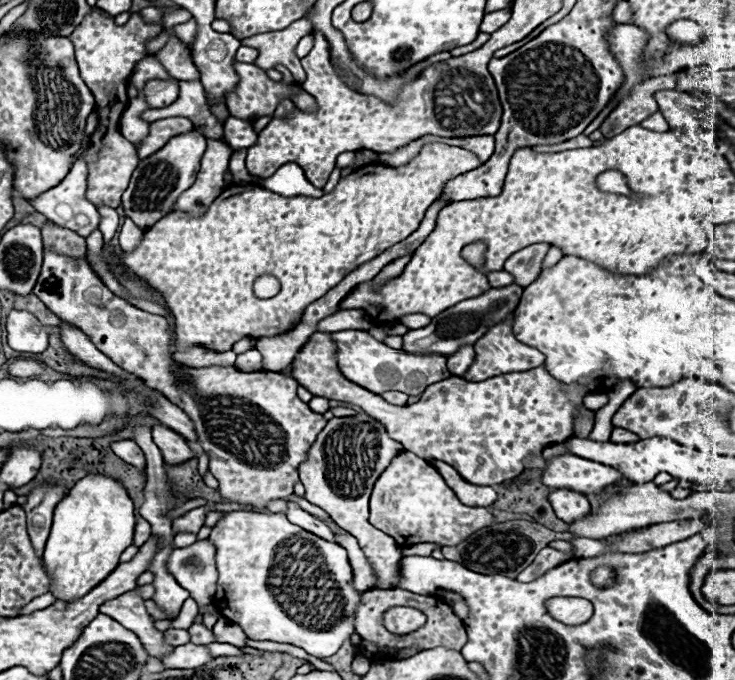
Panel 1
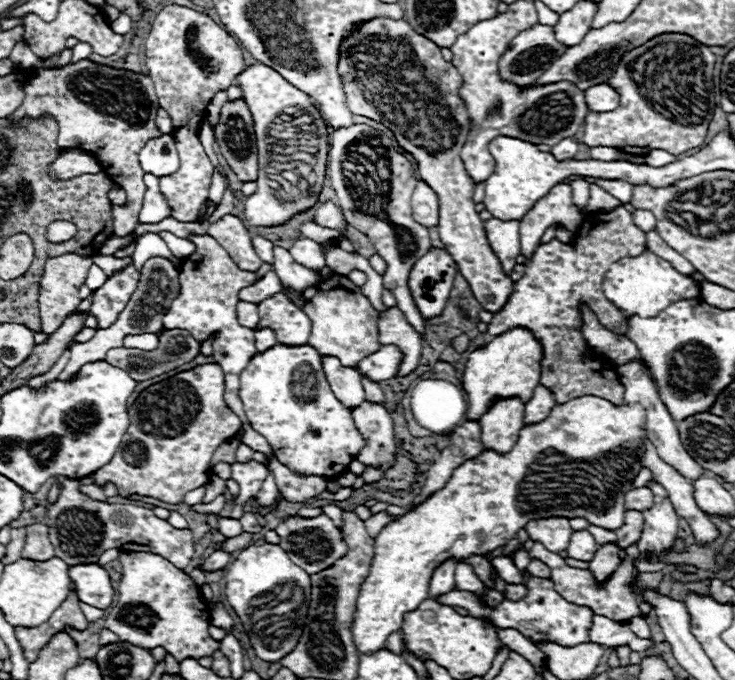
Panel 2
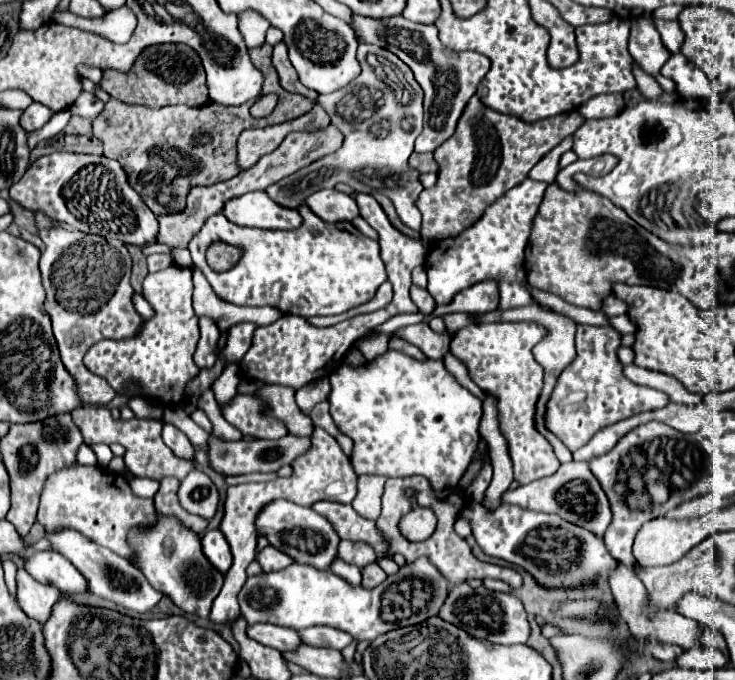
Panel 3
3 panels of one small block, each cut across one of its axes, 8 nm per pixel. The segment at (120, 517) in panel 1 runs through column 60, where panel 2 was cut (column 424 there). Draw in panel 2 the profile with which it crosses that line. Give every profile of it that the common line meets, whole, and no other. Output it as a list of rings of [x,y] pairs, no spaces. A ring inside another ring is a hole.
[[[580,396],[568,400],[566,404],[556,404],[546,420],[528,424],[522,428],[518,442],[506,454],[498,454],[494,450],[484,450],[480,456],[466,460],[458,466],[446,486],[435,492],[423,503],[398,516],[374,538],[374,560],[370,564],[370,572],[360,586],[360,596],[356,602],[352,636],[356,642],[356,650],[360,654],[372,654],[380,650],[386,638],[392,632],[398,632],[404,622],[404,614],[418,608],[422,600],[428,598],[428,584],[434,570],[448,558],[464,560],[472,554],[486,554],[496,550],[498,546],[508,544],[510,538],[516,536],[518,530],[524,528],[528,520],[536,518],[586,518],[590,524],[616,530],[624,524],[624,494],[632,488],[632,478],[638,474],[640,464],[630,464],[624,474],[616,474],[616,478],[584,478],[588,484],[582,484],[582,476],[574,478],[544,478],[544,472],[532,472],[532,466],[550,452],[558,452],[562,456],[574,456],[574,460],[594,460],[594,456],[602,456],[602,452],[624,454],[628,450],[640,450],[640,440],[646,436],[644,432],[646,412],[638,404],[612,404],[598,396]]]

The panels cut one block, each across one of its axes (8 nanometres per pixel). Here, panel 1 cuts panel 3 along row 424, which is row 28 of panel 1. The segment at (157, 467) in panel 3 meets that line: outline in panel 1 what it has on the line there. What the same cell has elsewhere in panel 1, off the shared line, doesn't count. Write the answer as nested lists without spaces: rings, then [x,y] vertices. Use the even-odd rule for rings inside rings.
[[[94,8],[86,18],[84,24],[80,24],[70,40],[76,48],[76,60],[80,64],[80,72],[88,88],[92,90],[96,98],[96,114],[98,114],[98,126],[96,132],[90,136],[92,144],[90,150],[84,154],[84,160],[88,162],[88,200],[98,204],[106,204],[110,208],[120,206],[120,196],[128,188],[128,180],[132,172],[138,166],[138,156],[132,146],[132,142],[124,140],[124,136],[118,132],[120,116],[128,104],[126,88],[128,78],[132,74],[132,68],[148,56],[146,44],[148,40],[160,36],[162,26],[146,22],[138,12],[130,14],[130,20],[124,26],[114,24],[112,16],[104,16],[98,8]]]

